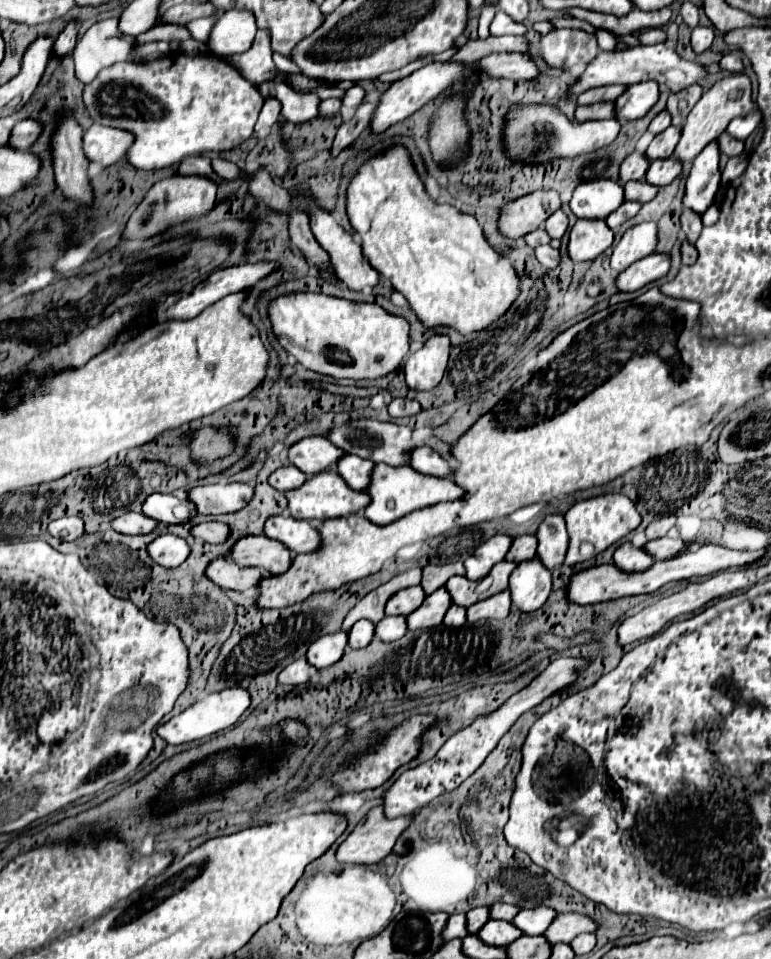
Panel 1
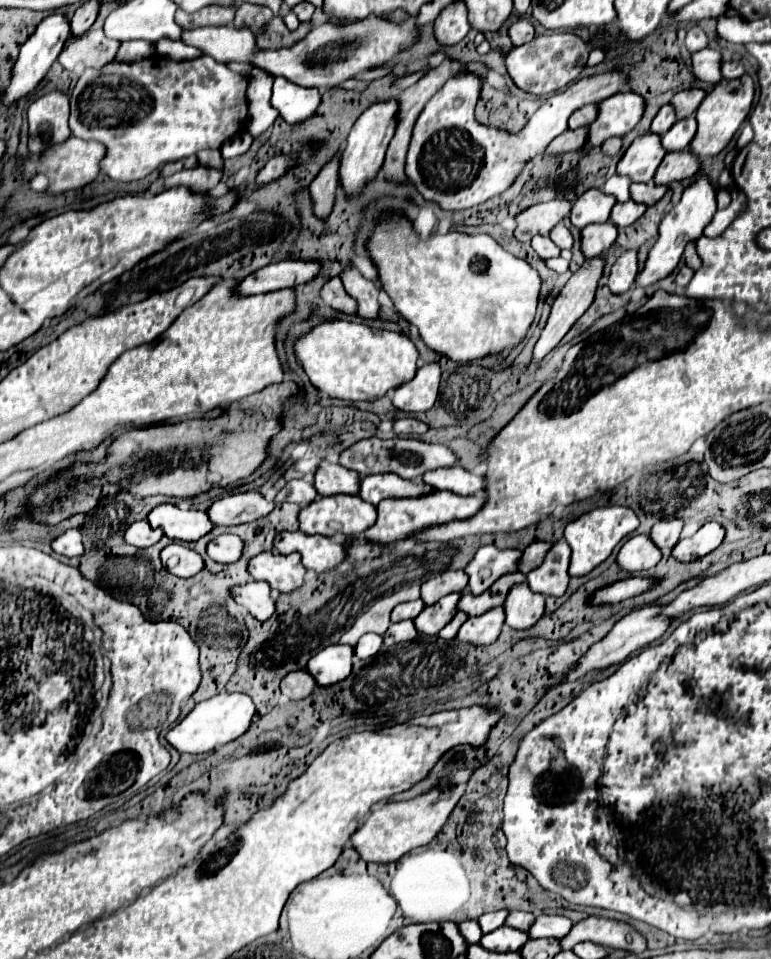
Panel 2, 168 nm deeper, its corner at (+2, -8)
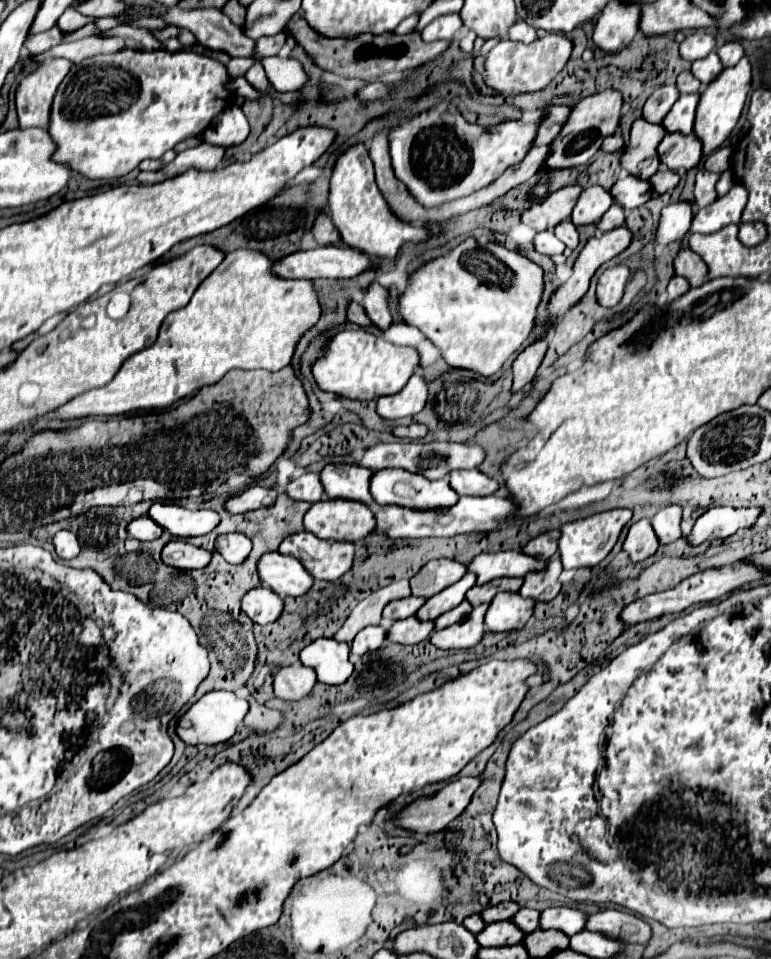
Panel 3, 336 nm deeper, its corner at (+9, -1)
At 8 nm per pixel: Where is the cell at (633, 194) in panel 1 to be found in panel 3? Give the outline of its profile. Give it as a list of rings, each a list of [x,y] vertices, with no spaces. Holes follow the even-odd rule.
[[[659,170],[655,176],[649,178],[653,190],[657,194],[665,194],[665,192],[671,192],[677,184],[679,184],[679,174],[677,172],[671,172],[671,170]]]

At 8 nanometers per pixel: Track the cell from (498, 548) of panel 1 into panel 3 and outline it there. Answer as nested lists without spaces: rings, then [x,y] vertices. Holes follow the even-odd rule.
[[[495,552],[479,554],[467,566],[469,572],[477,574],[477,584],[487,584],[497,578],[525,578],[533,570],[545,570],[545,562],[531,558],[523,552]]]

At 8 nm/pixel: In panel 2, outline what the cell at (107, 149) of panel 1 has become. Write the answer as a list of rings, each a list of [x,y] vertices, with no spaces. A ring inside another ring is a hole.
[[[70,137],[68,141],[60,143],[60,145],[52,145],[50,149],[44,151],[44,157],[40,157],[38,161],[24,161],[20,171],[24,175],[28,175],[28,179],[32,179],[36,175],[36,171],[42,171],[50,177],[50,193],[62,193],[68,189],[78,189],[84,187],[88,183],[92,183],[98,173],[100,173],[100,161],[104,157],[104,145],[100,145],[98,141],[84,141],[78,137]]]

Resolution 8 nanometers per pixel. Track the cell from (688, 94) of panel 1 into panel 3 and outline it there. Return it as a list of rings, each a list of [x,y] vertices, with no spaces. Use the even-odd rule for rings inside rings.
[[[685,70],[685,72],[681,72],[681,74],[677,76],[677,88],[679,88],[681,94],[699,92],[699,90],[701,90],[701,82],[699,82],[689,70]]]

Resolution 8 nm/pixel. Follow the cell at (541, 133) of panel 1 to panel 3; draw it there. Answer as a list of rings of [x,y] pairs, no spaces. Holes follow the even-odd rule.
[[[615,132],[613,136],[605,138],[605,142],[603,142],[601,148],[603,148],[605,152],[617,152],[617,150],[621,150],[621,148],[623,148],[623,136],[621,136],[619,132]]]

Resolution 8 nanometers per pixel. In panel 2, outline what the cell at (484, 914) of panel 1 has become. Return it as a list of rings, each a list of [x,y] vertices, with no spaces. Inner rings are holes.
[[[494,911],[494,913],[486,913],[486,915],[478,917],[478,923],[480,923],[482,933],[490,933],[490,931],[502,927],[506,915],[508,915],[508,911]]]

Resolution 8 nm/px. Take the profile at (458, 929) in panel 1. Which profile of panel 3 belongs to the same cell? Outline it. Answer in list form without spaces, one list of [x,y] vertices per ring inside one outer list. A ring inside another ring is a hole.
[[[473,914],[473,916],[469,916],[469,918],[465,918],[465,922],[463,922],[463,926],[471,932],[471,934],[479,934],[481,930],[483,930],[483,926],[485,926],[485,922],[483,922],[483,918],[479,916],[479,914]]]

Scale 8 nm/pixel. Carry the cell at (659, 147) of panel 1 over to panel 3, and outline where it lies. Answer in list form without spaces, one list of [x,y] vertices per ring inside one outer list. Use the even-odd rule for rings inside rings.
[[[699,92],[681,94],[681,98],[673,104],[673,110],[669,110],[669,114],[665,116],[663,128],[667,132],[681,132],[681,134],[693,132],[693,120],[695,120],[699,96],[701,96]]]

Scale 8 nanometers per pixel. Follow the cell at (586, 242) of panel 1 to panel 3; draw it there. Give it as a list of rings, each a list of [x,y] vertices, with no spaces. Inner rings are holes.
[[[613,204],[613,206],[605,212],[605,216],[599,220],[597,228],[603,230],[603,232],[607,232],[607,230],[613,230],[613,228],[623,226],[623,224],[625,224],[625,210],[623,210],[619,204]]]

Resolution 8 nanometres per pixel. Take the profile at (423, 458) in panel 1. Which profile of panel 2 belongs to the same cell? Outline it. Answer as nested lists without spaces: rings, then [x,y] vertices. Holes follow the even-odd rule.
[[[448,467],[448,469],[434,469],[424,473],[424,483],[432,485],[434,489],[444,489],[456,495],[472,495],[484,487],[484,479],[468,473],[462,467]]]

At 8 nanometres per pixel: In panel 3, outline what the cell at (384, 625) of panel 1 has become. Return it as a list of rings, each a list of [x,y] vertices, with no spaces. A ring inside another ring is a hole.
[[[415,616],[413,618],[405,618],[405,620],[397,620],[393,622],[391,630],[389,630],[389,640],[391,642],[399,642],[399,644],[419,644],[421,640],[427,640],[431,630],[435,628],[435,622],[421,622]]]

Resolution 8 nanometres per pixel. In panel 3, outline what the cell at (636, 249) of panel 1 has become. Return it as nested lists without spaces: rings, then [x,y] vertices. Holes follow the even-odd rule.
[[[619,264],[619,266],[607,268],[601,274],[599,284],[597,284],[597,302],[601,302],[601,306],[605,306],[605,308],[617,306],[623,298],[623,290],[625,290],[629,276],[631,276],[631,272],[627,266]]]

